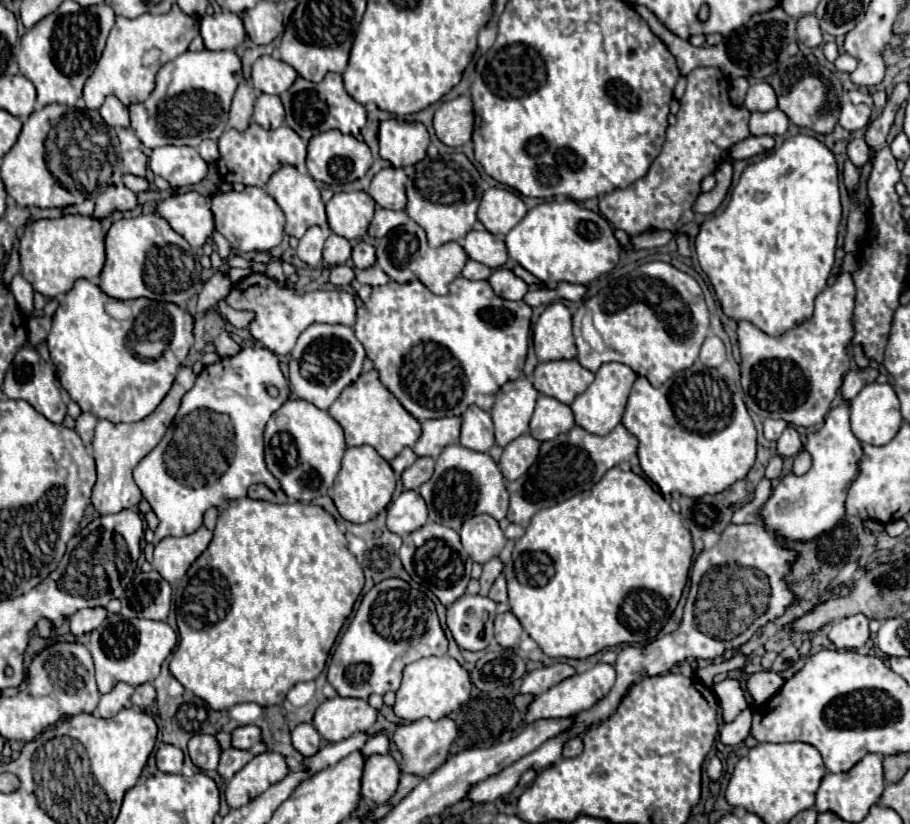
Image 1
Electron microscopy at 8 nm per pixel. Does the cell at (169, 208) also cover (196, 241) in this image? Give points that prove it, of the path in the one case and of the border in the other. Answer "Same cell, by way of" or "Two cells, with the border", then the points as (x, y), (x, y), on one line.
Same cell, by way of (183, 216)

